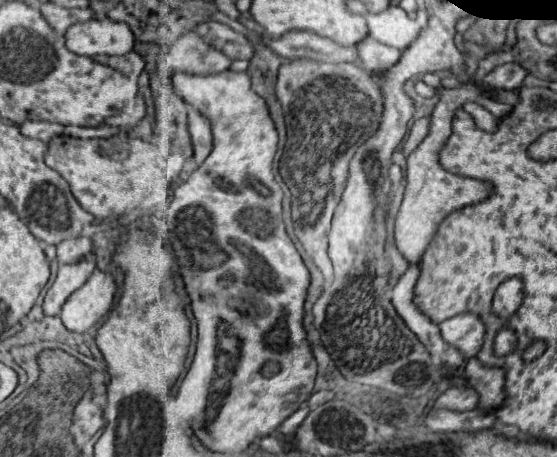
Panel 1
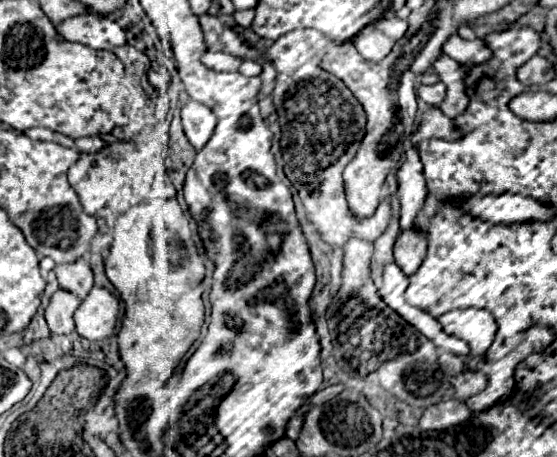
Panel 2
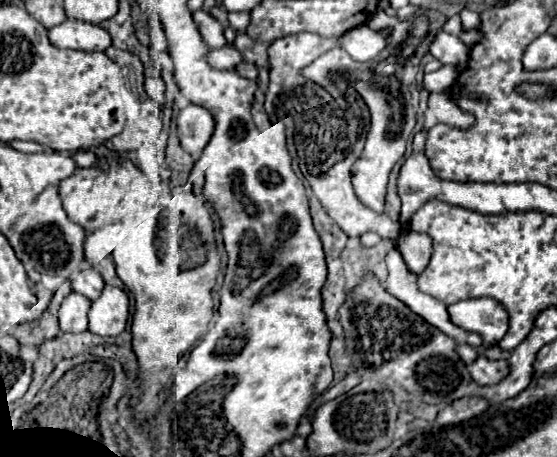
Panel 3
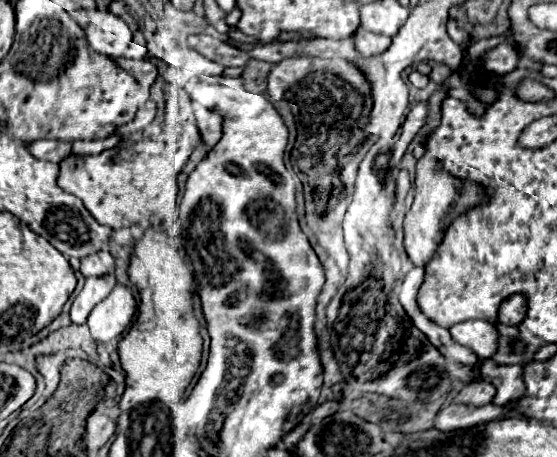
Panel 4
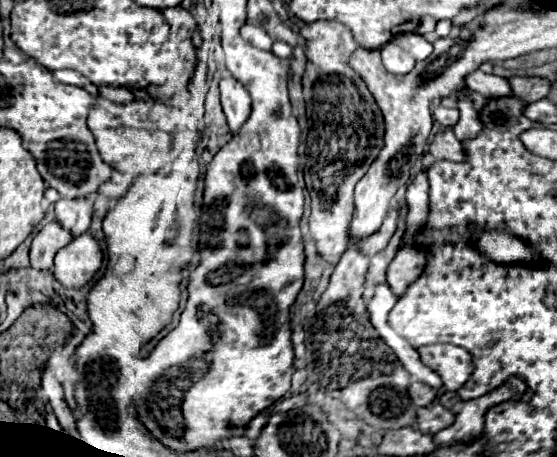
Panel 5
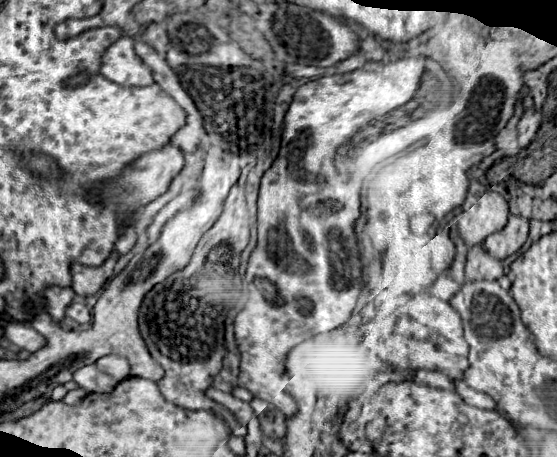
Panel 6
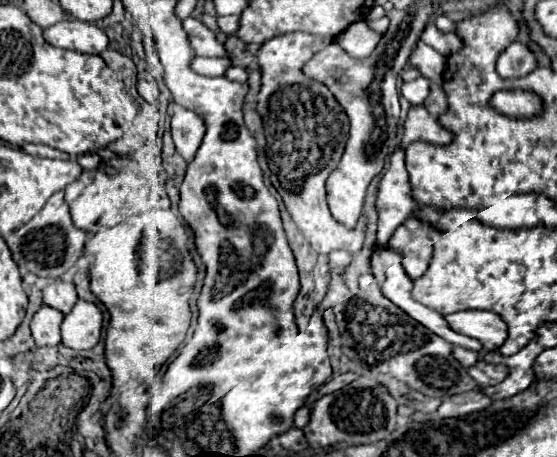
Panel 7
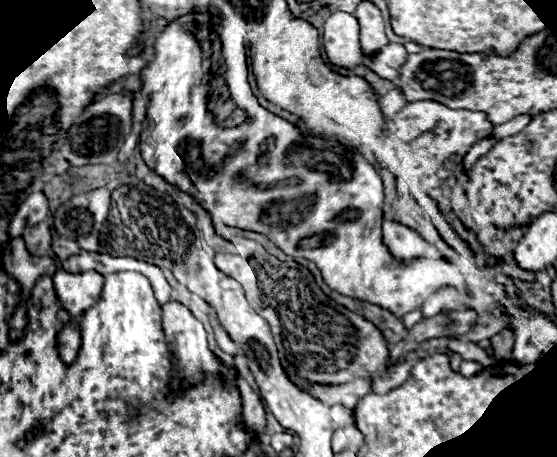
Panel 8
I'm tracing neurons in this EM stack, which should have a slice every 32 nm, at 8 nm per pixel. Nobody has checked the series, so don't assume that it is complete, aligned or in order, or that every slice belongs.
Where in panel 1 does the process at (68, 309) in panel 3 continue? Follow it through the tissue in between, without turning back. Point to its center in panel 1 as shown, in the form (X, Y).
(70, 279)

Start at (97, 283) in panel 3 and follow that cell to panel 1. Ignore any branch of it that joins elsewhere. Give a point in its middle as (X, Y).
(73, 249)

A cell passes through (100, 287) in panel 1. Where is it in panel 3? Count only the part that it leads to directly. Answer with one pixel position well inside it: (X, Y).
(109, 316)

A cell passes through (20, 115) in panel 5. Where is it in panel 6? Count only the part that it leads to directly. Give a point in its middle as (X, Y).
(534, 389)

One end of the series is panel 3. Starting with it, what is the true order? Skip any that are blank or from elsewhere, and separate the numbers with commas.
3, 7, 2, 5, 6, 8, 4, 1

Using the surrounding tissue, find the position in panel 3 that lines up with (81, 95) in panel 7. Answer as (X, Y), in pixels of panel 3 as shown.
(80, 93)

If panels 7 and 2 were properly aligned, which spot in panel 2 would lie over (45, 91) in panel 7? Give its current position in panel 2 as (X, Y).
(52, 82)

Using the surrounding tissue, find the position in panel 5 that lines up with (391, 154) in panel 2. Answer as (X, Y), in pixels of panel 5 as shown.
(401, 171)

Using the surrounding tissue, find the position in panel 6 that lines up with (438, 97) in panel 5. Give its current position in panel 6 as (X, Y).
(80, 330)

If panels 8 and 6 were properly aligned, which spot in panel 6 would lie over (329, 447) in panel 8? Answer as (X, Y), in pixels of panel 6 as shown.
(99, 355)

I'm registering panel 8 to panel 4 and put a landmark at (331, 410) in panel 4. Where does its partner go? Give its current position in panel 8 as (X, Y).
(122, 151)

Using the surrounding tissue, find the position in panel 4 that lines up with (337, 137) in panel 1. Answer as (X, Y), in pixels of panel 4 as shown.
(346, 139)

